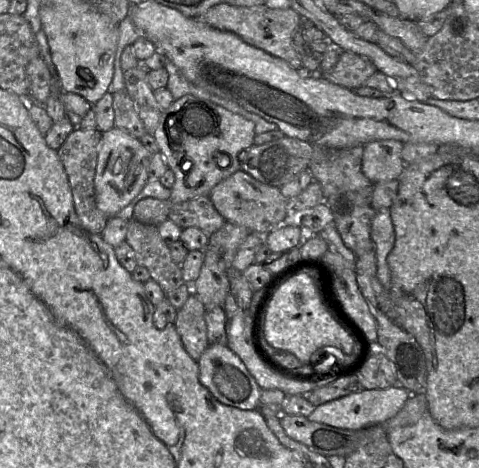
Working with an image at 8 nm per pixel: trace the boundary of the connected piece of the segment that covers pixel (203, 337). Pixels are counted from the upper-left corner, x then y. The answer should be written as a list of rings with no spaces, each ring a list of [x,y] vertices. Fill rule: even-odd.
[[[192,293],[183,307],[177,311],[174,322],[186,352],[196,362],[209,346],[205,310],[203,303]]]

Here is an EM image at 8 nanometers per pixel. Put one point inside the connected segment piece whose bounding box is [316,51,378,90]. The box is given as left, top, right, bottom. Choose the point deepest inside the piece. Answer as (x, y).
(352, 70)

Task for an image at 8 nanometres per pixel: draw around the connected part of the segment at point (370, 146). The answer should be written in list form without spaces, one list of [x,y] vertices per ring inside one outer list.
[[[398,140],[373,141],[364,146],[362,171],[373,183],[399,179],[406,167],[401,152],[404,143]]]

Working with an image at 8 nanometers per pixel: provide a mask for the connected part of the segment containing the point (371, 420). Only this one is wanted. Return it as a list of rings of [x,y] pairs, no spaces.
[[[400,385],[386,389],[363,389],[315,407],[307,419],[336,428],[360,430],[375,424],[385,424],[403,408],[410,396],[411,393]]]

